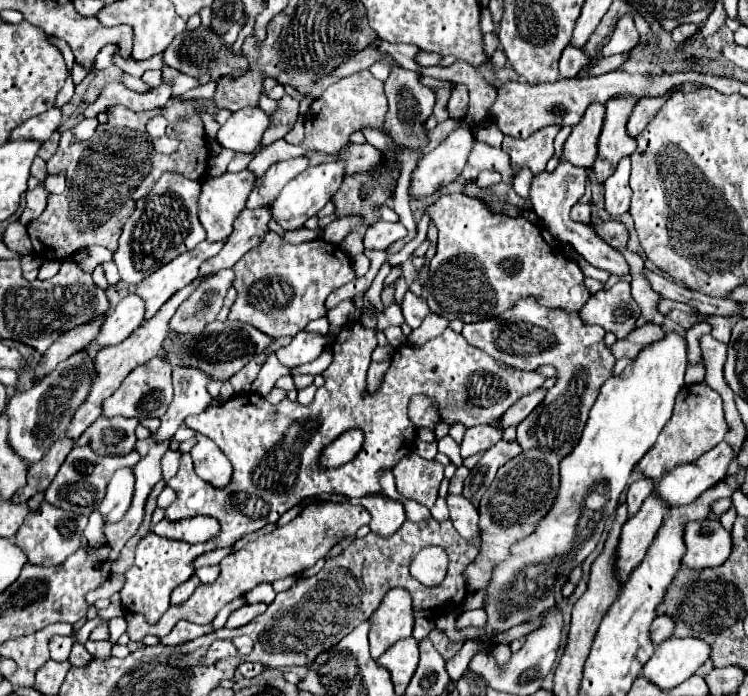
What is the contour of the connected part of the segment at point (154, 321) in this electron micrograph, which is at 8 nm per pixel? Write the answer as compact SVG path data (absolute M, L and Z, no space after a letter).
M198 277L196 281L192 281L192 285L186 285L184 289L180 289L180 293L172 295L170 301L166 301L166 305L164 305L150 321L146 321L146 325L140 325L128 339L124 339L124 341L118 343L118 345L112 345L112 347L106 347L106 349L100 349L100 351L98 351L98 355L96 355L96 359L94 359L96 377L92 379L92 387L90 387L90 393L88 393L86 401L84 401L84 403L76 409L76 413L72 415L72 421L70 421L68 429L66 429L66 437L68 437L68 439L78 439L78 437L102 415L102 403L104 403L104 399L110 397L110 395L120 387L120 383L126 379L126 375L128 375L134 367L144 365L146 361L150 361L152 357L156 357L156 355L160 353L162 341L164 341L166 333L168 333L168 321L170 321L170 317L176 313L178 305L180 305L180 303L196 289L196 285L200 285L204 279L206 279L206 277Z

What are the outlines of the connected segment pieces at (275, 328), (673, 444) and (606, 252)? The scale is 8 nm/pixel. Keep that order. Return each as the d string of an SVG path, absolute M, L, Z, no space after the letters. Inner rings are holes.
M268 233L264 241L250 249L234 267L234 287L238 297L228 319L250 323L268 337L294 337L310 321L326 315L326 297L340 285L354 281L350 257L324 239L290 245L280 235Z
M705 382L685 385L676 397L671 419L662 429L656 445L652 445L652 449L640 459L638 469L648 479L660 479L664 473L668 473L676 465L696 461L708 449L716 447L722 441L722 437L726 435L726 431L728 431L728 425L724 421L720 394ZM686 399L690 399L690 401L686 401Z
M560 161L552 173L542 171L542 173L532 177L528 201L534 209L534 213L544 221L544 227L561 243L570 243L590 265L608 271L608 273L614 273L614 275L628 275L630 267L628 267L626 259L622 257L622 253L604 245L604 240L598 237L589 225L574 223L570 219L572 205L578 203L578 199L584 195L584 185L586 185L586 169L574 167L568 161Z

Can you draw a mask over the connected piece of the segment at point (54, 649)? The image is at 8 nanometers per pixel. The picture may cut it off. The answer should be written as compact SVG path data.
M60 635L52 637L52 641L50 641L50 657L54 661L68 661L72 645L74 645L72 637L60 637Z

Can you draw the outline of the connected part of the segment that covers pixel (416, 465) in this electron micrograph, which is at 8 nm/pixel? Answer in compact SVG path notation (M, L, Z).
M412 452L402 457L394 467L394 477L398 493L426 507L432 507L438 497L440 481L444 479L444 467L436 461L426 461Z

